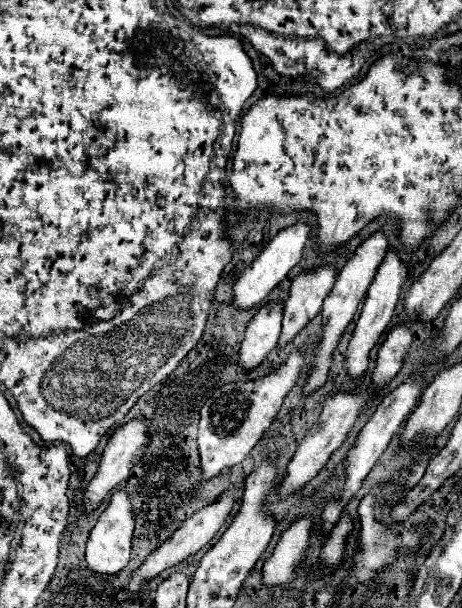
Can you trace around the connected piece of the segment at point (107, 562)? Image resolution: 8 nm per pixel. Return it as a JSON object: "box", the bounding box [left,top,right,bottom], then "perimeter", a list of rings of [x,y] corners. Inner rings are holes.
{"box":[85,491,135,575],"perimeter":[[[127,491],[113,493],[111,503],[101,513],[101,517],[99,517],[97,525],[93,527],[93,531],[89,535],[89,541],[87,541],[85,559],[87,559],[89,569],[95,571],[95,573],[103,573],[103,575],[115,575],[115,573],[119,573],[129,563],[133,527],[135,527],[135,519],[133,519],[133,507],[131,507]]]}

